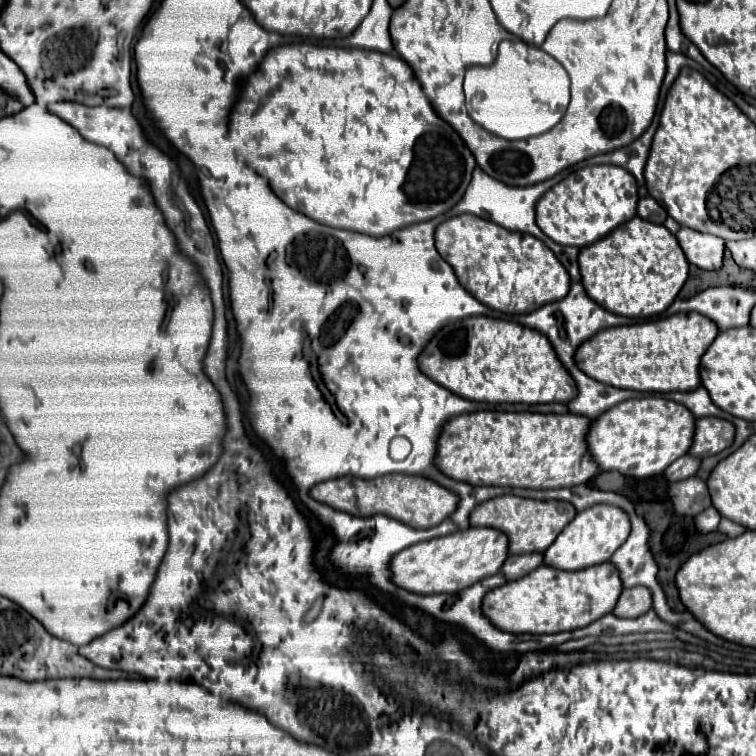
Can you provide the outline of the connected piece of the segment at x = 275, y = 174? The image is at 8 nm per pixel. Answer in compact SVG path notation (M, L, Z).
M292 43L292 45L280 45L280 47L270 49L270 53L266 53L258 61L256 71L250 73L250 77L246 79L244 87L240 89L238 101L234 103L234 107L228 115L228 133L224 137L220 137L224 151L226 151L226 139L230 141L230 147L240 155L240 159L248 167L254 167L256 173L266 177L274 195L280 201L284 201L290 209L294 209L322 225L358 231L358 233L372 235L372 237L390 235L392 231L402 229L406 225L412 225L418 221L428 221L428 219L434 219L434 217L446 213L450 207L454 207L462 199L462 195L470 183L472 171L476 167L472 153L468 151L464 141L458 137L458 133L444 119L440 119L436 115L436 111L432 109L426 93L422 91L422 87L416 81L408 63L402 61L400 57L394 57L388 53L378 53L378 51L366 51L366 49L318 47L318 45L310 45L310 43Z

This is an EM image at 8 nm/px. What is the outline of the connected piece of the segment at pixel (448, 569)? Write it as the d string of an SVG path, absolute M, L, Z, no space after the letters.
M470 527L446 537L436 537L426 543L416 543L402 549L390 559L392 583L400 589L420 595L432 593L458 593L480 579L500 571L508 557L508 539L504 533L488 527Z

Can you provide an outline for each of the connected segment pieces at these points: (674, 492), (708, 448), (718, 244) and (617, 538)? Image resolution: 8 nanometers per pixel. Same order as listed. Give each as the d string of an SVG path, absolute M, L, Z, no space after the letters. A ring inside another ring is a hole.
M688 477L684 481L670 483L668 495L670 495L672 509L678 515L696 517L696 513L700 513L702 509L708 509L712 505L706 483L700 477Z
M702 417L696 419L694 441L688 455L694 457L708 457L724 451L734 441L734 425L726 419L718 417Z
M682 227L676 233L676 239L678 239L686 259L690 263L694 263L696 267L706 269L706 271L722 267L722 253L724 253L722 239L708 235L708 233L688 229L688 227Z
M594 505L580 511L554 539L554 543L542 553L544 565L562 571L580 571L592 565L600 565L610 559L610 555L626 541L630 533L630 521L618 507L612 505Z

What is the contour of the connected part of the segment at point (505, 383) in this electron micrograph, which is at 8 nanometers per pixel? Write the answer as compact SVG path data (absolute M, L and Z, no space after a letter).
M464 317L442 327L418 355L420 371L468 401L484 403L568 403L578 389L558 361L550 341L530 327L492 319Z

